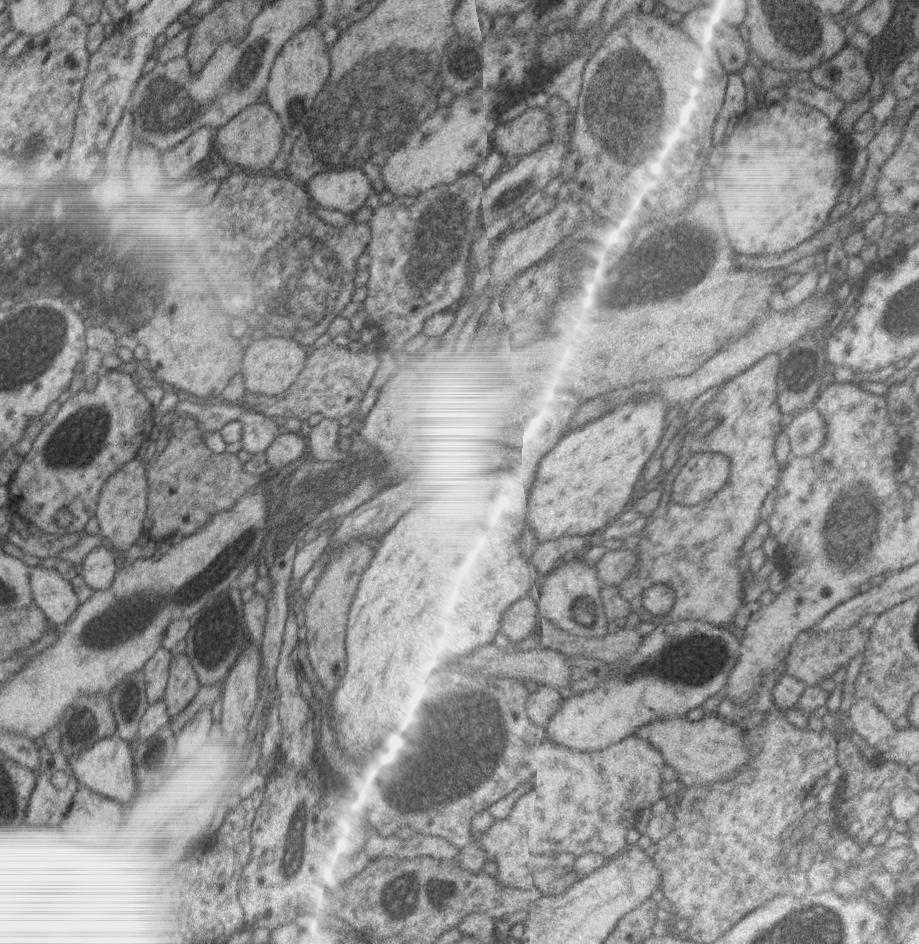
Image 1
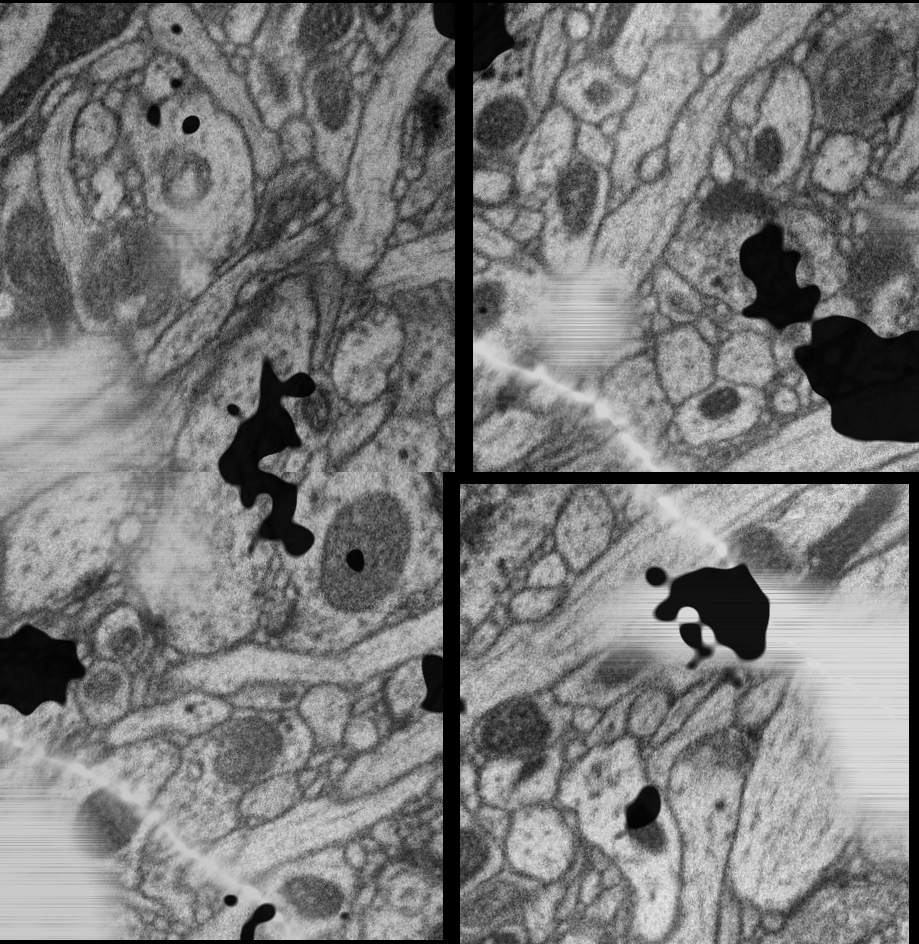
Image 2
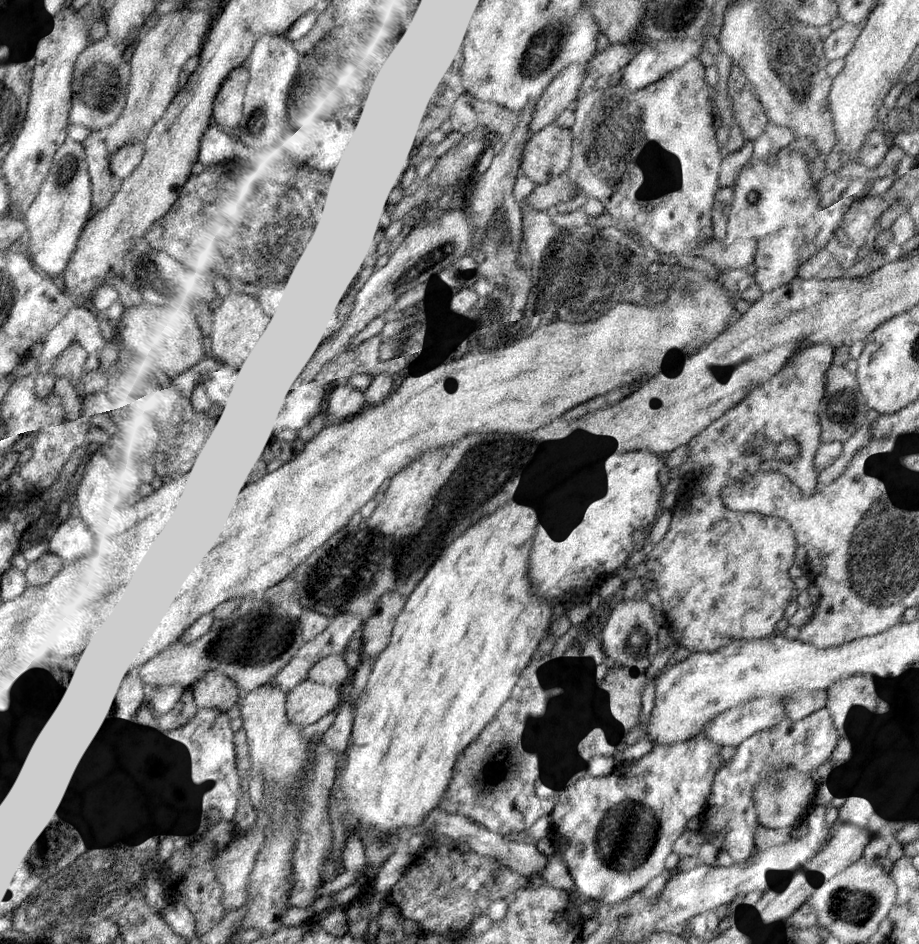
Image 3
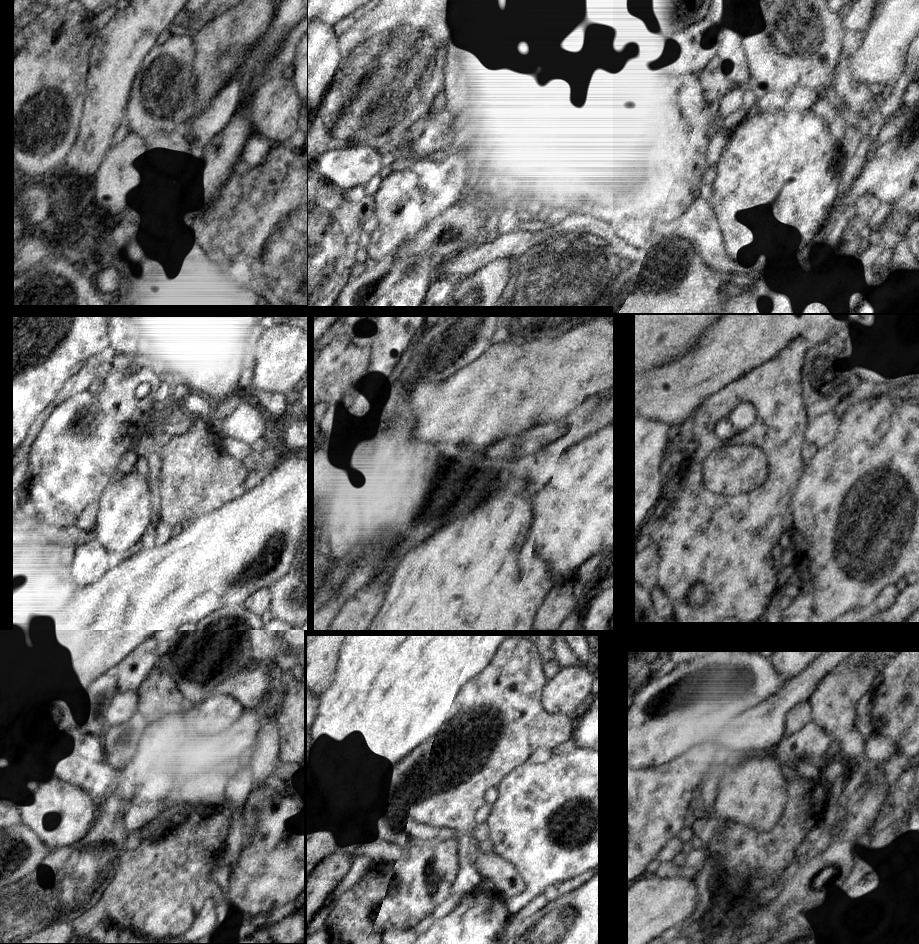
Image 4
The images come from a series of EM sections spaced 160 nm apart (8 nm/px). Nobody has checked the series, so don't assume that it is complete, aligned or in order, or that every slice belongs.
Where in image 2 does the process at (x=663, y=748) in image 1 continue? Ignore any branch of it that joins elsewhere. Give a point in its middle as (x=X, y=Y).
(x=270, y=800)

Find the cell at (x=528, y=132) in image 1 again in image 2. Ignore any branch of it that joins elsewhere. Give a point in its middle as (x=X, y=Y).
(x=97, y=131)

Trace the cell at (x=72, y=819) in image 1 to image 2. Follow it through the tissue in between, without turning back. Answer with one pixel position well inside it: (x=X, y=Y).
(x=541, y=848)

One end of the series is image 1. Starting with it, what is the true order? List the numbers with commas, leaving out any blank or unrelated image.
1, 4, 3, 2

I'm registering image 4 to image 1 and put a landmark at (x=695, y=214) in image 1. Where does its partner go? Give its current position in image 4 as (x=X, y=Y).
(x=682, y=218)

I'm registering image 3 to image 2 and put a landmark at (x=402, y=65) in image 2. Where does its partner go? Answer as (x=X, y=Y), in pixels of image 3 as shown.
(x=873, y=57)

